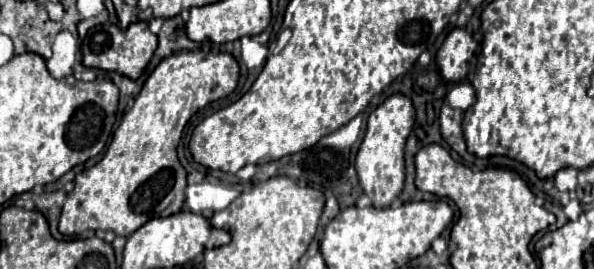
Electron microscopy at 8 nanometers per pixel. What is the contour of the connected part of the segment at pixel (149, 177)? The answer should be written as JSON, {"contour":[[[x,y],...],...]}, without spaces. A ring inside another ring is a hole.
{"contour":[[[182,51],[182,53],[174,53],[162,59],[160,65],[146,79],[132,109],[124,115],[122,123],[114,131],[112,143],[106,155],[102,157],[102,161],[76,175],[74,191],[68,193],[66,203],[62,207],[62,217],[60,217],[60,227],[58,227],[60,233],[78,235],[88,229],[92,231],[112,229],[116,235],[128,237],[154,217],[166,217],[166,215],[178,213],[184,205],[186,169],[178,161],[176,147],[182,137],[184,125],[187,125],[188,119],[198,109],[206,107],[210,101],[230,95],[238,85],[238,77],[240,77],[240,67],[238,67],[238,61],[230,53],[204,55],[202,51]]]}

